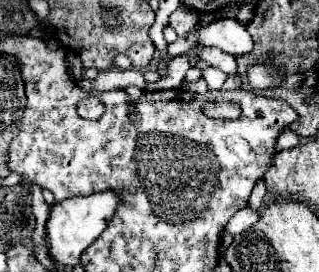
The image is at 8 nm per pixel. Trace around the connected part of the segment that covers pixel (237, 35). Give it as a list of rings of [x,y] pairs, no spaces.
[[[220,18],[214,20],[212,24],[196,26],[196,28],[198,28],[196,34],[200,46],[214,46],[232,56],[246,54],[254,48],[254,42],[246,32],[246,26],[234,18]]]

